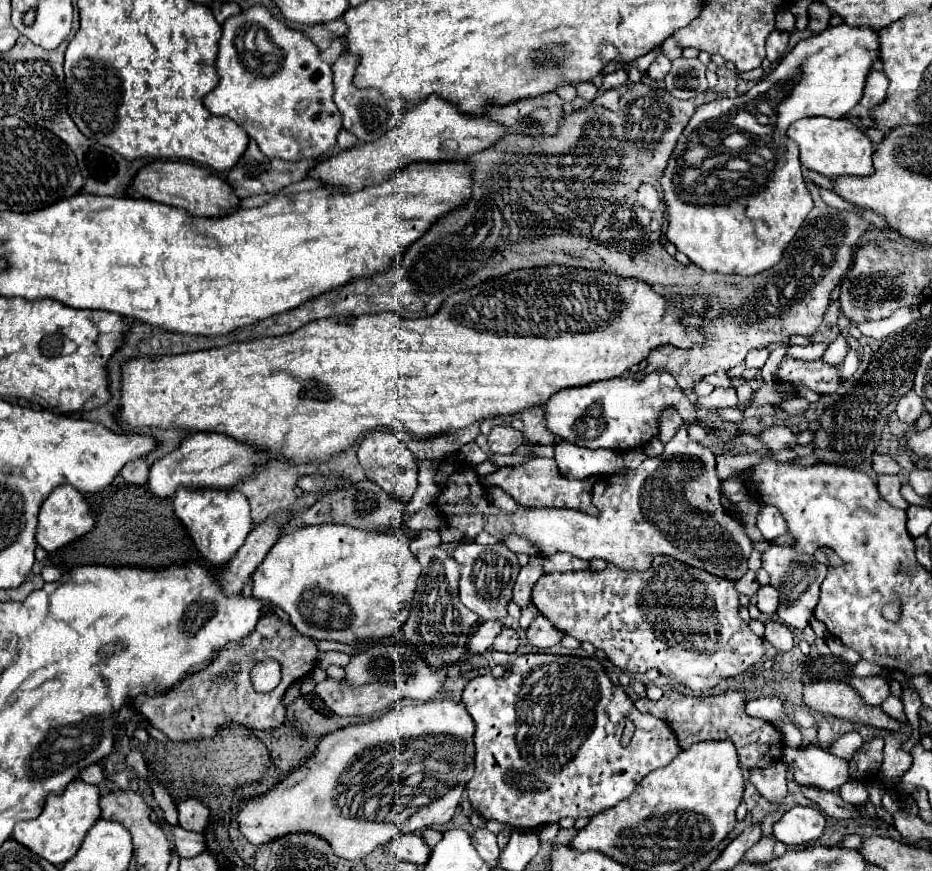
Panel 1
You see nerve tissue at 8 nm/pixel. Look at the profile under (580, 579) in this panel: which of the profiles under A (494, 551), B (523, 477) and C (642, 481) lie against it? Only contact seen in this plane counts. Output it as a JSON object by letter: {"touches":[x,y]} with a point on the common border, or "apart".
{"A":"apart","B":"apart","C":{"touches":[676,560]}}

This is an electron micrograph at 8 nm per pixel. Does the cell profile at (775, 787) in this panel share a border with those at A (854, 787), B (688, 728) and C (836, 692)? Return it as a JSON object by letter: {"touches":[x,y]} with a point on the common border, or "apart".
{"A":"apart","B":{"touches":[764,768]},"C":"apart"}

